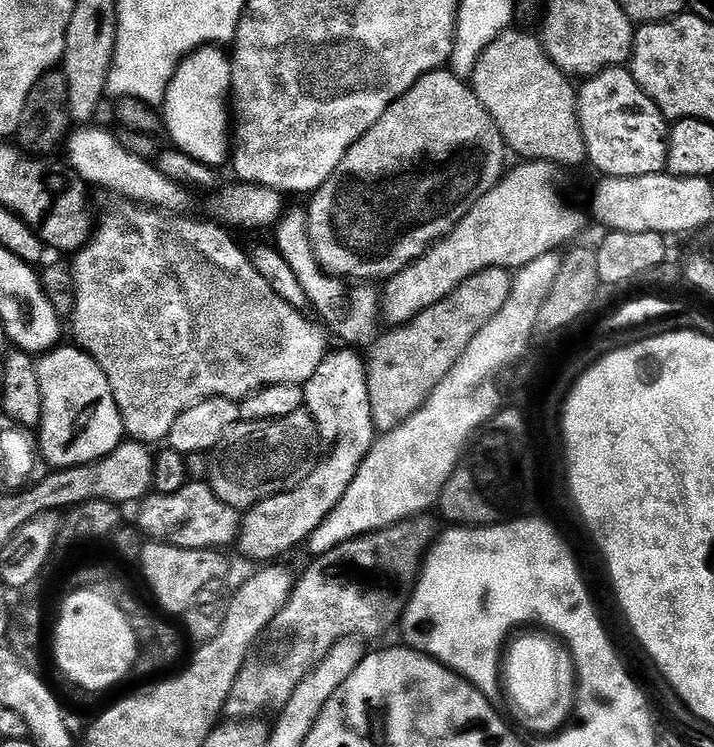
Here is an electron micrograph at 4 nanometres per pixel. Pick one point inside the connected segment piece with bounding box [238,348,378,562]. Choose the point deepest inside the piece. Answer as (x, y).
(337, 396)

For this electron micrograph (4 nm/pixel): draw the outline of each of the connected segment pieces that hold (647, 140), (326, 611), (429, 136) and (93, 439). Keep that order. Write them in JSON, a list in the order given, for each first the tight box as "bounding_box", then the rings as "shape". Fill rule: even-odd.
[{"bounding_box":[578,67,669,176],"shape":[[[627,67],[607,68],[597,76],[589,76],[578,88],[580,125],[588,151],[587,163],[610,176],[649,176],[661,174],[668,167],[669,121],[660,113],[658,106],[642,91]]]},{"bounding_box":[224,518,433,722],"shape":[[[424,518],[405,520],[403,524],[360,536],[357,540],[340,544],[334,550],[315,557],[311,561],[313,564],[301,574],[300,580],[298,576],[295,581],[286,606],[256,639],[256,645],[250,650],[230,690],[224,716],[232,722],[252,722],[264,718],[260,716],[271,717],[280,713],[286,702],[290,702],[294,690],[298,690],[298,682],[302,682],[302,678],[309,676],[328,657],[334,645],[340,641],[351,641],[351,636],[376,640],[379,636],[386,635],[391,628],[395,629],[404,614],[410,589],[416,583],[420,566],[433,539],[432,528],[426,521]]]},{"bounding_box":[306,71,506,282],"shape":[[[451,71],[428,72],[422,78],[418,78],[418,82],[414,82],[414,86],[410,86],[410,90],[406,90],[406,94],[399,96],[386,110],[386,114],[382,114],[382,118],[378,118],[378,122],[374,122],[374,126],[370,126],[370,130],[366,130],[366,134],[362,134],[362,138],[358,138],[358,142],[354,142],[354,146],[350,146],[350,150],[346,150],[346,158],[342,158],[342,162],[338,162],[338,170],[334,170],[334,174],[330,174],[330,178],[321,188],[317,188],[315,192],[311,193],[312,205],[307,205],[306,208],[308,237],[317,262],[329,276],[347,278],[352,282],[376,282],[374,280],[380,279],[383,281],[385,278],[398,274],[403,268],[419,259],[432,245],[439,243],[441,239],[451,234],[474,206],[474,202],[478,202],[478,198],[482,198],[482,194],[486,194],[499,182],[500,177],[506,171],[504,152],[506,153],[506,145],[494,118],[490,118],[486,106],[482,106],[482,102],[478,102],[471,87],[465,81],[453,76]]]},{"bounding_box":[36,346,126,469],"shape":[[[57,346],[50,352],[43,353],[36,360],[38,370],[38,386],[42,386],[42,418],[38,429],[38,452],[49,465],[49,469],[73,468],[79,464],[89,464],[109,456],[125,439],[126,433],[122,414],[118,410],[118,402],[114,402],[114,390],[110,390],[110,382],[106,382],[106,374],[102,374],[102,366],[85,349],[79,346],[64,348]]]}]

